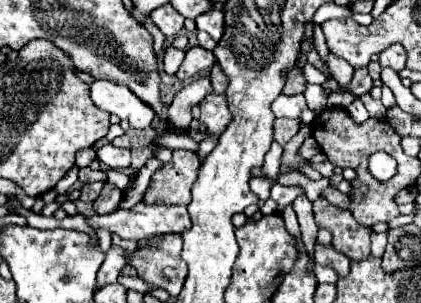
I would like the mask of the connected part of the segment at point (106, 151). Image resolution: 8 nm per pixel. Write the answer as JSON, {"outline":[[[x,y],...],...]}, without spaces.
{"outline":[[[107,144],[97,150],[97,160],[101,160],[107,168],[129,168],[131,166],[131,150]]]}

